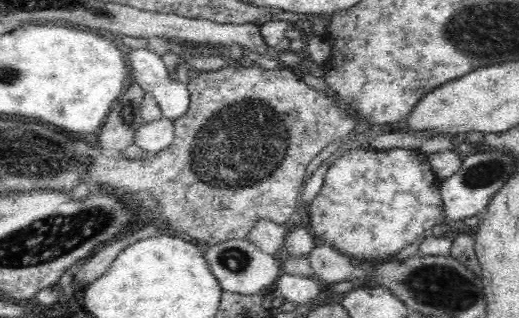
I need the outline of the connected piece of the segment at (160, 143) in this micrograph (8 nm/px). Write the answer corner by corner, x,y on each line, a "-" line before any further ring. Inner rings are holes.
162,117
154,122
142,124
134,134
134,144
142,148
147,154
155,155
168,148
174,138
174,121

